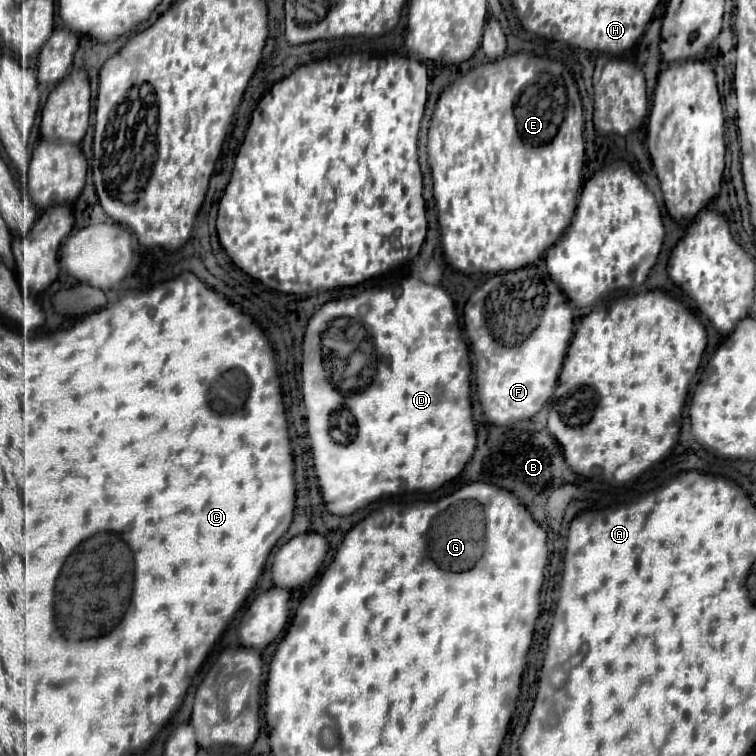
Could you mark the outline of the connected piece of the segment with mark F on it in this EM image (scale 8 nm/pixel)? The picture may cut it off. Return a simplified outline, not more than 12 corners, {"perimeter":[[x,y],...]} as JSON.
{"perimeter":[[552,279],[544,317],[518,347],[472,333],[476,385],[494,425],[554,395],[574,331]]}

